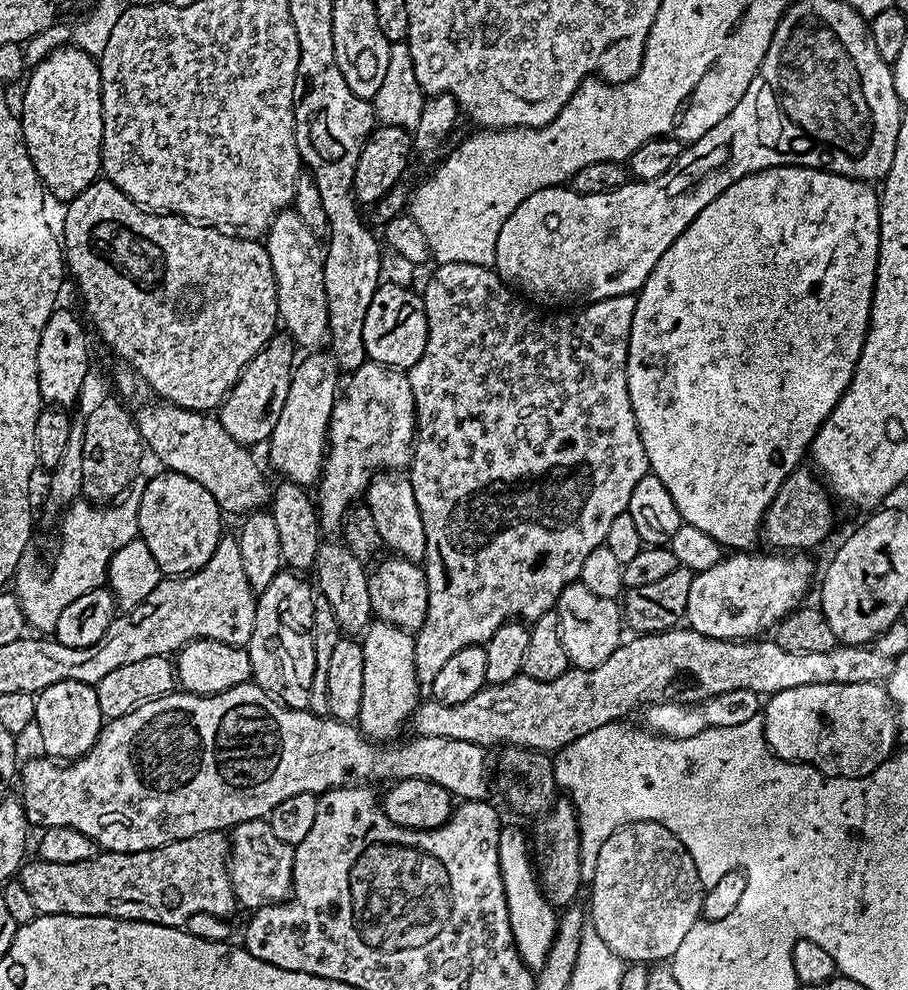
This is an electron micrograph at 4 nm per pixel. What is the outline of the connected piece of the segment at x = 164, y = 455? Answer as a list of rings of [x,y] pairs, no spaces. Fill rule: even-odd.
[[[153,400],[135,408],[133,418],[139,429],[141,438],[150,454],[154,454],[164,465],[167,471],[180,473],[198,482],[200,486],[209,491],[210,496],[221,508],[223,513],[238,514],[245,516],[249,512],[263,509],[271,501],[272,488],[269,484],[255,458],[251,449],[234,441],[234,438],[226,432],[217,417],[209,413],[194,412],[188,408],[180,408],[168,401]]]

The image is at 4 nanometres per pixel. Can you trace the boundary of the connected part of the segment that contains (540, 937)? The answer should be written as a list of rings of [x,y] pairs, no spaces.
[[[501,827],[498,842],[498,862],[500,877],[504,883],[508,917],[511,920],[512,940],[516,943],[520,957],[527,968],[539,970],[546,962],[546,954],[556,937],[558,912],[553,901],[544,897],[544,889],[540,887],[534,867],[534,856],[530,851],[530,840],[524,837],[520,828]]]

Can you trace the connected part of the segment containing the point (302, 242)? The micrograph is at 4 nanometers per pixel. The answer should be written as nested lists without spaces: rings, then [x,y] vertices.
[[[295,209],[279,212],[269,224],[264,245],[270,254],[276,282],[276,307],[281,323],[289,337],[304,350],[323,347],[330,336],[329,306],[326,302],[323,243],[319,235],[310,230]]]

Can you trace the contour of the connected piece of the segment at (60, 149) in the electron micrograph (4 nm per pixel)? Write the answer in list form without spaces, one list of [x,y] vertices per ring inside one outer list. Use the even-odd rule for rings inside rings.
[[[63,46],[31,69],[24,86],[24,101],[20,108],[18,104],[18,115],[26,150],[45,189],[61,202],[70,201],[102,172],[100,65],[90,53],[75,46]]]

